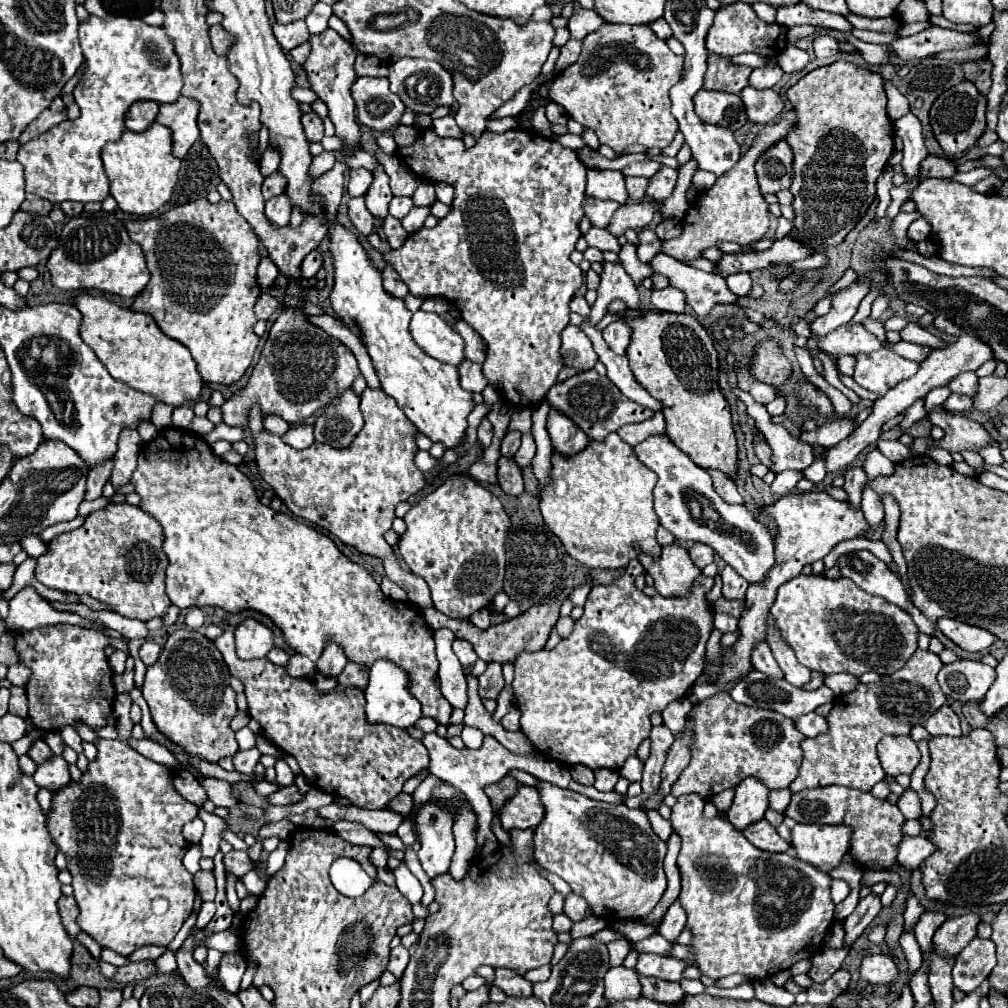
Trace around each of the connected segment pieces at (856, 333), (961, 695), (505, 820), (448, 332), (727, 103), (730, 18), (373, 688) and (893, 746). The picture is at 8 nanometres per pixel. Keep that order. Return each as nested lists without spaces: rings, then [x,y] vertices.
[[[852,322],[830,332],[820,342],[820,350],[836,358],[844,354],[870,354],[878,348],[880,348],[880,342],[862,324],[852,324]]]
[[[956,660],[944,664],[938,672],[938,684],[946,696],[956,700],[978,700],[984,698],[996,672],[992,666],[974,660]]]
[[[518,786],[516,794],[504,802],[498,810],[498,818],[504,830],[510,828],[536,828],[542,820],[542,804],[538,792],[532,786]]]
[[[418,310],[410,322],[410,334],[430,356],[458,366],[464,360],[464,342],[438,314]]]
[[[702,88],[694,96],[694,106],[698,118],[708,124],[730,126],[732,130],[738,130],[746,122],[746,112],[738,94],[714,92]]]
[[[734,2],[728,6],[720,6],[716,10],[716,18],[706,36],[706,48],[710,54],[718,56],[736,56],[742,52],[754,52],[764,58],[778,56],[778,24],[762,22],[750,4]]]
[[[376,660],[370,670],[370,680],[366,686],[366,716],[370,722],[384,722],[398,728],[410,728],[422,718],[420,702],[410,692],[410,674],[392,660]]]
[[[884,736],[876,748],[886,774],[912,774],[920,762],[920,752],[910,736]]]

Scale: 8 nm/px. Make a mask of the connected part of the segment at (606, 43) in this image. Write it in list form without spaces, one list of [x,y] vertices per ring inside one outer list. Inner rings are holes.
[[[602,24],[584,38],[580,58],[562,70],[552,88],[550,100],[560,104],[576,122],[596,132],[600,144],[608,144],[618,156],[634,144],[664,150],[678,130],[670,108],[668,90],[682,78],[682,58],[650,26]]]

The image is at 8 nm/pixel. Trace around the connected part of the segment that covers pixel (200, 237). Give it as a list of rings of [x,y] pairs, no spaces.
[[[202,198],[170,208],[162,216],[146,220],[124,220],[124,226],[132,242],[136,242],[144,252],[146,266],[152,274],[148,288],[158,286],[164,294],[164,312],[158,312],[148,304],[148,298],[144,298],[148,292],[142,292],[140,298],[134,300],[132,310],[152,314],[166,336],[188,346],[206,384],[234,384],[236,380],[240,380],[250,366],[254,350],[260,342],[260,338],[254,334],[254,324],[258,322],[254,304],[260,296],[256,280],[260,252],[258,236],[254,234],[250,224],[236,212],[232,202],[222,200],[220,204],[210,204],[206,198]]]

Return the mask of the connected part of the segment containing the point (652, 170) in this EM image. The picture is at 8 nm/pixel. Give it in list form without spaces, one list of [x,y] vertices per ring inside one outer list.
[[[648,160],[648,162],[634,162],[634,164],[626,166],[626,168],[622,168],[620,172],[622,172],[624,176],[646,176],[646,178],[650,178],[652,174],[656,174],[658,166],[660,166],[660,164],[654,162],[654,160]]]

